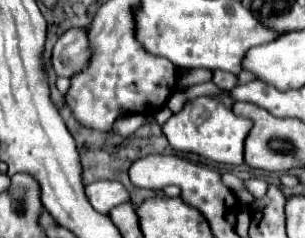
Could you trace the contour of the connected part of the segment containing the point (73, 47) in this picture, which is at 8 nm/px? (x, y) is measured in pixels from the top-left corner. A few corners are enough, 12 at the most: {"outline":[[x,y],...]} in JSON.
{"outline":[[87,31],[63,33],[51,53],[57,75],[71,77],[89,57]]}

